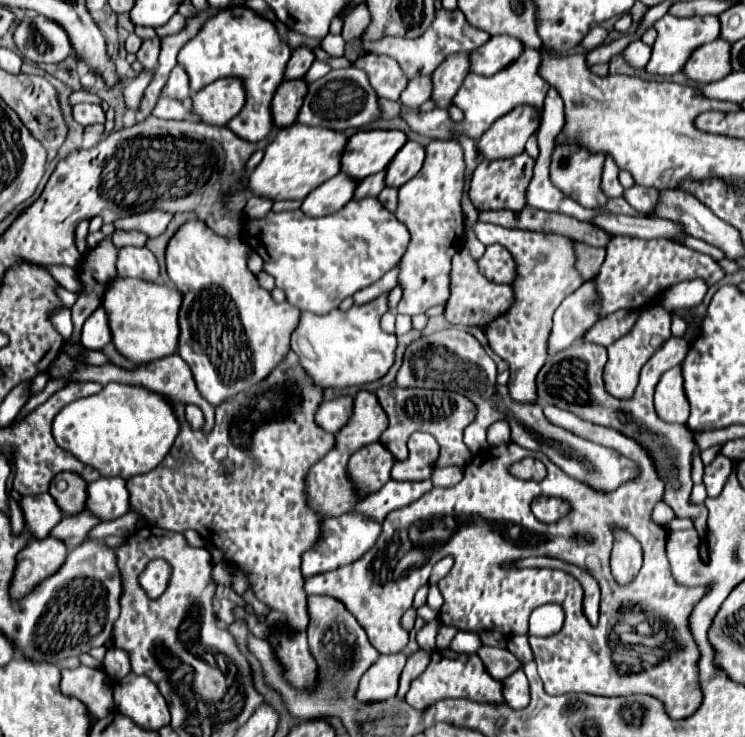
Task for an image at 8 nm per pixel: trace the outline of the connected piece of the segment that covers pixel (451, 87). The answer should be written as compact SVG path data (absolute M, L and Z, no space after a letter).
M457 53L439 65L433 73L433 95L431 99L439 109L447 109L459 91L463 79L469 73L469 53Z

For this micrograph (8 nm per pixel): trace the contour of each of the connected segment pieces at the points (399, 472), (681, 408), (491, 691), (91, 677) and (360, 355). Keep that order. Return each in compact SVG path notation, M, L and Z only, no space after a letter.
M413 433L409 443L409 457L395 461L391 477L397 481L423 481L431 475L431 463L439 455L439 445L429 433Z
M671 367L663 373L661 381L655 387L655 411L657 417L666 422L686 424L690 405L683 391L681 367Z
M435 649L431 655L431 663L429 667L421 673L421 677L417 677L411 683L411 689L405 697L405 701L423 711L427 707L431 707L431 703L437 703L441 699L469 699L469 701L477 701L477 703L491 703L491 705L503 705L505 697L503 697L503 683L493 679L485 665L481 663L481 659L477 655L467 655L467 653L455 653L451 649Z
M79 665L77 669L63 669L61 675L63 693L95 705L97 719L103 719L111 711L111 679L105 673Z
M381 293L377 299L353 305L347 311L333 309L325 315L315 315L303 311L299 317L299 325L291 335L291 349L299 353L301 365L305 365L307 373L315 379L317 385L329 387L361 387L365 383L381 379L387 369L393 365L397 339L395 335L385 333L379 327L381 315L389 309L387 305L389 293Z

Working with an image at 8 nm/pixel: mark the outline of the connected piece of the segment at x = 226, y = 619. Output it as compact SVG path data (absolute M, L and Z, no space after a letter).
M227 599L221 601L221 607L215 611L215 615L217 615L217 619L219 619L221 625L223 625L223 623L229 625L229 623L235 621L235 617L233 617L233 607L235 607L235 603L231 603L231 601L227 601Z

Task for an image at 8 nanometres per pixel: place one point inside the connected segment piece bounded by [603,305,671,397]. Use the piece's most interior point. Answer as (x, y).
(651, 330)

